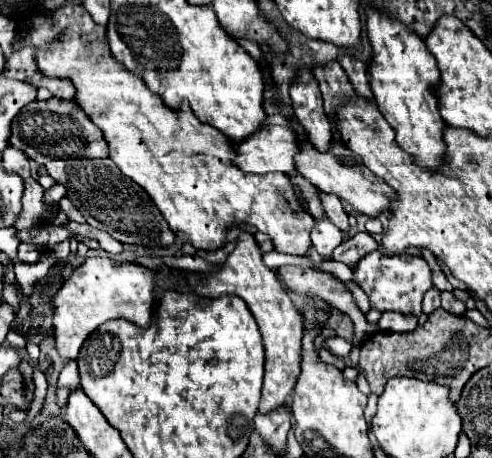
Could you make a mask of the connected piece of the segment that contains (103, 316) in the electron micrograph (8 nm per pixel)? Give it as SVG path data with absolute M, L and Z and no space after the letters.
M86 258L86 262L72 270L50 300L54 346L58 354L66 360L74 360L88 334L112 318L124 318L146 328L150 324L154 306L152 288L154 272L144 266L132 262L122 264L110 258Z

